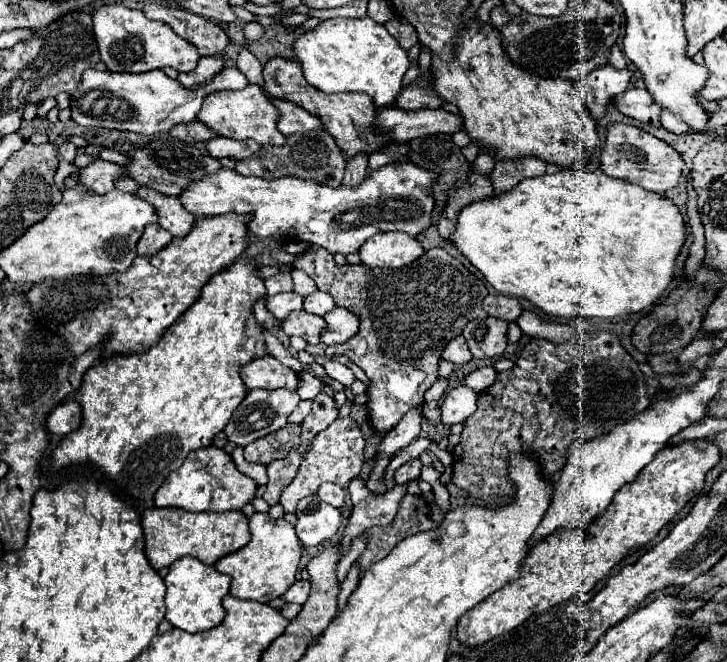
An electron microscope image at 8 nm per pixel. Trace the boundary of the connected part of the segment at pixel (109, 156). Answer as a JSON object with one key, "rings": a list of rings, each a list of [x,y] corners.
{"rings":[[[104,149],[104,151],[100,153],[99,158],[119,165],[125,165],[128,162],[128,158],[125,155],[118,150],[111,149]]]}

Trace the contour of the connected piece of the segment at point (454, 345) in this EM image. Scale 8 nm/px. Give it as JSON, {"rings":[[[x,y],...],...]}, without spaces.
{"rings":[[[462,335],[454,337],[446,347],[444,347],[444,353],[442,353],[442,359],[454,363],[454,365],[466,365],[472,361],[472,353],[470,349],[466,347],[466,339]]]}

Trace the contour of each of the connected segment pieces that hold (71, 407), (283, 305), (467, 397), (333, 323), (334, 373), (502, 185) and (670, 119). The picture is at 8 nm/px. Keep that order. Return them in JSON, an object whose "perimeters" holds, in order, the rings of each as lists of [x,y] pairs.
{"perimeters":[[[[78,401],[60,403],[46,421],[48,431],[56,435],[66,435],[70,431],[76,431],[80,425],[82,425],[82,409]]],[[[278,293],[266,299],[266,307],[268,311],[276,317],[278,323],[282,323],[292,311],[300,311],[302,309],[302,301],[304,297],[296,295],[296,293]]],[[[464,385],[448,391],[440,405],[442,423],[454,425],[454,423],[462,423],[464,419],[468,419],[476,411],[476,395],[478,395],[476,391]]],[[[334,307],[334,311],[330,311],[324,319],[328,323],[328,331],[324,331],[322,339],[324,345],[342,345],[358,333],[360,319],[356,319],[356,315],[344,307]]],[[[326,361],[326,363],[324,363],[324,369],[326,369],[328,377],[340,381],[344,387],[350,387],[350,385],[356,381],[354,373],[352,373],[346,365],[342,365],[342,363],[338,363],[338,361]]],[[[518,157],[518,159],[498,159],[490,179],[494,183],[494,193],[510,191],[522,179],[544,175],[548,171],[548,163],[536,157]]],[[[662,111],[660,125],[662,125],[662,127],[666,127],[668,131],[676,133],[676,135],[682,135],[682,133],[686,133],[686,131],[690,129],[690,125],[688,125],[688,123],[686,123],[682,117],[678,117],[678,115],[672,115],[670,111]]]]}

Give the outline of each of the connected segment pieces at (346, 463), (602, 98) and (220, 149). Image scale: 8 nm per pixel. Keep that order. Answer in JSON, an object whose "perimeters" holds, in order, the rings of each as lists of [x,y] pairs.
{"perimeters":[[[[336,419],[332,425],[328,425],[324,431],[320,431],[308,451],[308,455],[304,457],[302,465],[300,465],[300,475],[296,475],[296,479],[284,489],[282,493],[282,507],[286,513],[294,513],[296,505],[302,497],[308,495],[316,495],[320,483],[324,481],[332,481],[338,483],[340,487],[346,487],[354,477],[358,477],[360,467],[364,461],[364,437],[360,427],[356,427],[352,423],[352,419]]],[[[602,65],[582,79],[580,87],[588,89],[586,105],[594,119],[602,119],[612,97],[630,87],[630,77],[632,69],[614,69],[612,65]]],[[[214,137],[208,141],[206,145],[208,153],[214,159],[222,159],[222,157],[230,157],[230,159],[246,159],[248,155],[256,153],[260,149],[260,143],[256,141],[236,141],[236,139],[228,139],[228,137]]]]}

